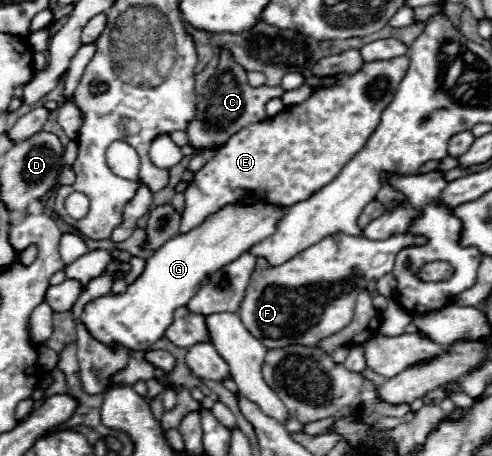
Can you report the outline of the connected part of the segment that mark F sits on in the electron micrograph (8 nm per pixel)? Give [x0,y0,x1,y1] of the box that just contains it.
[238,233,424,349]

